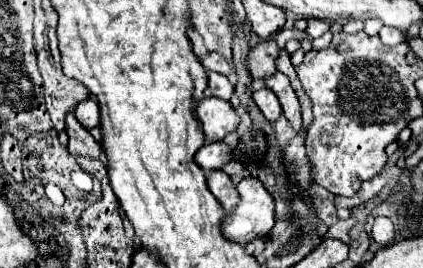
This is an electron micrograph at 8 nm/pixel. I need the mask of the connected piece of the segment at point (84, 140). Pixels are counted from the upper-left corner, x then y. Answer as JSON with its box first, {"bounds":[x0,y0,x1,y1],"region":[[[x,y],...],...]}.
{"bounds":[66,114,102,160],"region":[[[66,114],[66,130],[70,136],[68,150],[72,156],[86,156],[92,160],[100,160],[102,144],[92,138],[92,134],[74,118],[74,114]]]}

